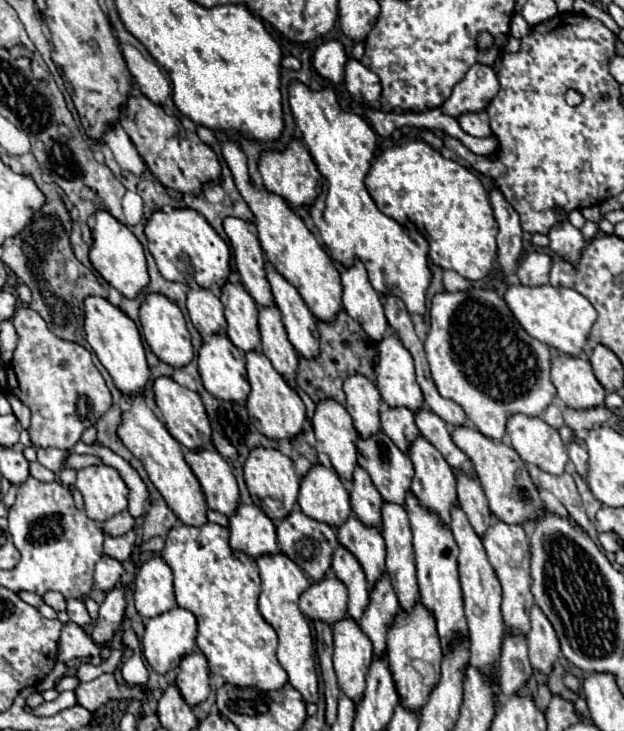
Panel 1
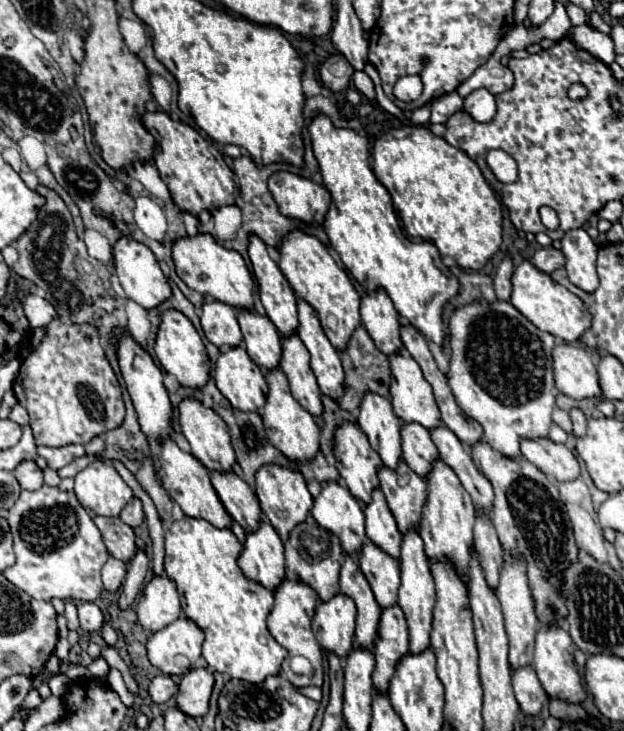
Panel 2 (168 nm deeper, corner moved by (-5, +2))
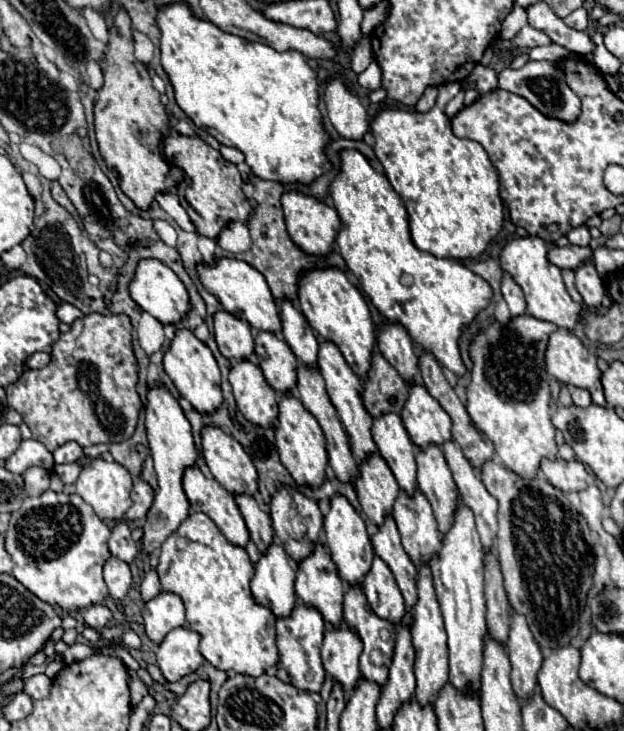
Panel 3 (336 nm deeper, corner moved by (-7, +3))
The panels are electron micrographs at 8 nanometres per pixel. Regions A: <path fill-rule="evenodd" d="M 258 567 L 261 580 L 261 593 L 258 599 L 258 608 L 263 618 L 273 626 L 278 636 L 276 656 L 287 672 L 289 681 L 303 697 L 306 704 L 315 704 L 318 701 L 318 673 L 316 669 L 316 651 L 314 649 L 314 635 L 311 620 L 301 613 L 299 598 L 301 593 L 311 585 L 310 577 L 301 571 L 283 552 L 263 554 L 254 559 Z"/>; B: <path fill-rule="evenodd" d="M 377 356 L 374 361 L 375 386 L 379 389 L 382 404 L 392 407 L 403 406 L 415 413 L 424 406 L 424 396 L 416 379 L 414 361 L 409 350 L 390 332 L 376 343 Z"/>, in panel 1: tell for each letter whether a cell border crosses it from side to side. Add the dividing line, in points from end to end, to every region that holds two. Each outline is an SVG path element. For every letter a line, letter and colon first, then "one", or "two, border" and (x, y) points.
A: one
B: one

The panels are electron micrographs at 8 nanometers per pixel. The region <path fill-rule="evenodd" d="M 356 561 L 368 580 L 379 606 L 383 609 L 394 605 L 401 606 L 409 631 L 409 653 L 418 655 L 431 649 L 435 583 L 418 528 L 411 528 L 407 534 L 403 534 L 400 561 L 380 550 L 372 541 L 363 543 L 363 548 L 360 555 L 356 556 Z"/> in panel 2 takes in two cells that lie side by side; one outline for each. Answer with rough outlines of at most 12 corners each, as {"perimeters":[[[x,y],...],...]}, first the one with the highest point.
{"perimeters":[[[418,528],[400,547],[409,653],[431,649],[435,583]],[[372,541],[356,561],[379,606],[397,605],[399,561]]]}

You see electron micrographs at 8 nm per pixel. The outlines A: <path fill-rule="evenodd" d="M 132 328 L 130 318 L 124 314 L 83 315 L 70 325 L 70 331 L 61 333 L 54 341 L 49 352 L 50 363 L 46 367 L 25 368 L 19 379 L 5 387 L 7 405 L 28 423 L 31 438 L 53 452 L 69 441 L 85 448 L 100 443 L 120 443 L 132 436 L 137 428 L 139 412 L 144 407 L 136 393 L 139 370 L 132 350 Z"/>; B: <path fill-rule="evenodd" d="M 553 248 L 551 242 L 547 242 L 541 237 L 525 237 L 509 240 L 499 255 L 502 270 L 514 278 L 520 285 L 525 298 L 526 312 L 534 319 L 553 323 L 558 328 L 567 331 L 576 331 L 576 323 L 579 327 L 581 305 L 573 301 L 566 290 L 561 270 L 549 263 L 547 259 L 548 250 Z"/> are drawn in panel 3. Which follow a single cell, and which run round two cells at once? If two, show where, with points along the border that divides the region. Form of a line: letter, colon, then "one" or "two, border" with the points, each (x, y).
A: one
B: one

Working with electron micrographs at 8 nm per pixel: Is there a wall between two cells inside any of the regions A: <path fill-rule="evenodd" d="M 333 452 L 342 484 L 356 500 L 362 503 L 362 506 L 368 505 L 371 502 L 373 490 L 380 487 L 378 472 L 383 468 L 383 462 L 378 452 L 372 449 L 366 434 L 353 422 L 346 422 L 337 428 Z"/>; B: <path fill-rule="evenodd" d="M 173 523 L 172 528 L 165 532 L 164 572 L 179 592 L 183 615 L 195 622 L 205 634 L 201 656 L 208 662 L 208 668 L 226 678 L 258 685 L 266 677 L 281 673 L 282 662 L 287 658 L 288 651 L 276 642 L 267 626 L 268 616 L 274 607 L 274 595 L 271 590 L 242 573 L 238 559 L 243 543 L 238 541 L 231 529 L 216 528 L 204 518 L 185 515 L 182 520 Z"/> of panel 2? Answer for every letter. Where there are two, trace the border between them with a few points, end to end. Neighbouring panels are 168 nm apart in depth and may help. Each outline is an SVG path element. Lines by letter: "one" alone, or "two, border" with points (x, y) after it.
A: one
B: one

